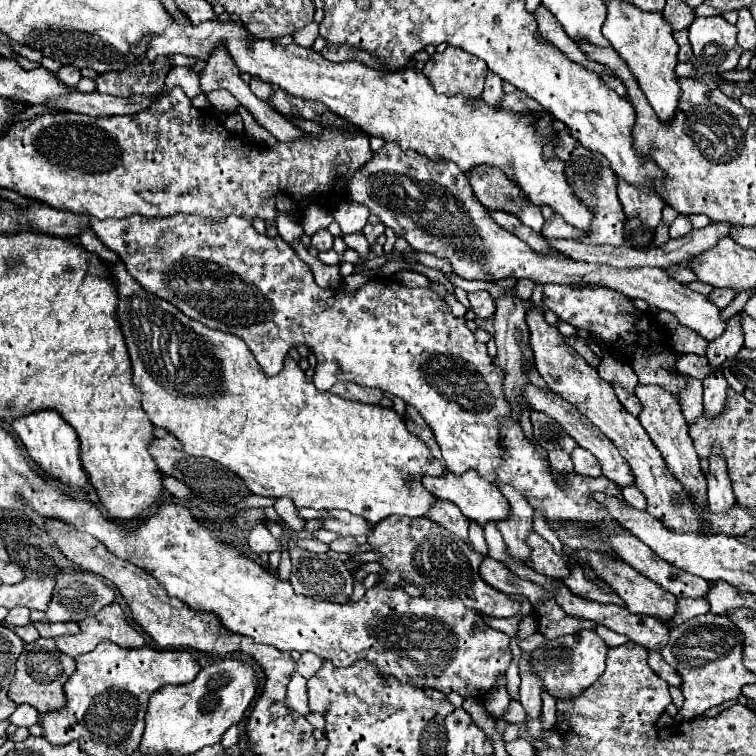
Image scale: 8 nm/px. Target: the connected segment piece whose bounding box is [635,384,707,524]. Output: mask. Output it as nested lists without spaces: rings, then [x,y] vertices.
[[[637,384],[635,386],[635,396],[641,400],[643,404],[643,410],[639,414],[639,422],[641,426],[645,428],[645,432],[649,434],[651,442],[655,444],[655,448],[661,452],[669,472],[683,484],[685,492],[689,492],[689,496],[693,498],[695,502],[695,512],[697,516],[703,520],[703,524],[707,522],[707,518],[703,516],[703,512],[707,510],[707,504],[705,504],[705,496],[707,496],[707,480],[699,468],[699,458],[695,454],[695,448],[693,448],[693,440],[687,432],[687,422],[683,418],[683,412],[681,412],[681,406],[679,402],[675,400],[675,396],[671,396],[665,388],[657,386],[657,384]]]

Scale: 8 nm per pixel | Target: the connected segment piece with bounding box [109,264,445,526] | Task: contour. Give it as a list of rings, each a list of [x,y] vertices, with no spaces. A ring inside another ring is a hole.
[[[123,264],[109,266],[109,274],[111,274],[111,278],[113,278],[115,286],[117,286],[117,294],[119,294],[117,314],[119,314],[119,322],[121,322],[123,334],[125,334],[125,344],[127,344],[129,356],[131,356],[133,386],[141,392],[141,406],[143,406],[143,410],[147,412],[149,420],[155,426],[165,428],[167,432],[171,432],[183,444],[183,450],[187,454],[211,458],[211,460],[223,464],[225,468],[229,468],[237,476],[241,476],[245,480],[247,488],[253,494],[259,494],[259,496],[287,496],[287,498],[293,500],[295,506],[307,506],[307,508],[315,508],[315,510],[333,510],[333,508],[349,510],[351,514],[361,516],[363,520],[367,520],[371,526],[377,526],[381,520],[385,520],[387,516],[393,516],[393,514],[403,514],[403,516],[409,516],[409,518],[423,518],[439,502],[437,496],[433,496],[431,492],[427,492],[423,488],[421,480],[423,480],[423,476],[445,476],[445,464],[441,460],[433,458],[429,448],[417,436],[409,434],[409,430],[405,428],[403,418],[393,408],[381,408],[381,406],[375,406],[375,404],[369,406],[369,404],[345,400],[345,398],[335,396],[331,392],[319,392],[291,356],[285,358],[283,370],[279,374],[267,376],[263,372],[263,368],[259,368],[259,362],[255,360],[255,356],[249,352],[249,348],[243,344],[241,338],[237,338],[233,334],[227,334],[227,332],[221,332],[221,330],[211,330],[211,328],[203,326],[201,322],[191,320],[189,316],[179,312],[173,304],[145,292],[133,280],[133,276],[129,276],[129,272],[125,270]]]

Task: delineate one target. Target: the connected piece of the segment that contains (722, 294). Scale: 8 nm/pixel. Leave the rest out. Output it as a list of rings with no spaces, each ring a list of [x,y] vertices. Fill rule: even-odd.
[[[719,288],[719,290],[713,290],[709,294],[709,300],[719,308],[723,310],[725,306],[729,306],[729,302],[735,298],[735,292],[729,292],[729,288]]]

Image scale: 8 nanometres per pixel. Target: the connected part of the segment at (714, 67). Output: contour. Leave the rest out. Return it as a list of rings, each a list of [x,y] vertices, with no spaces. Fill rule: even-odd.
[[[723,16],[695,18],[689,26],[689,40],[693,42],[695,64],[701,72],[719,74],[733,70],[739,62],[737,28]]]

